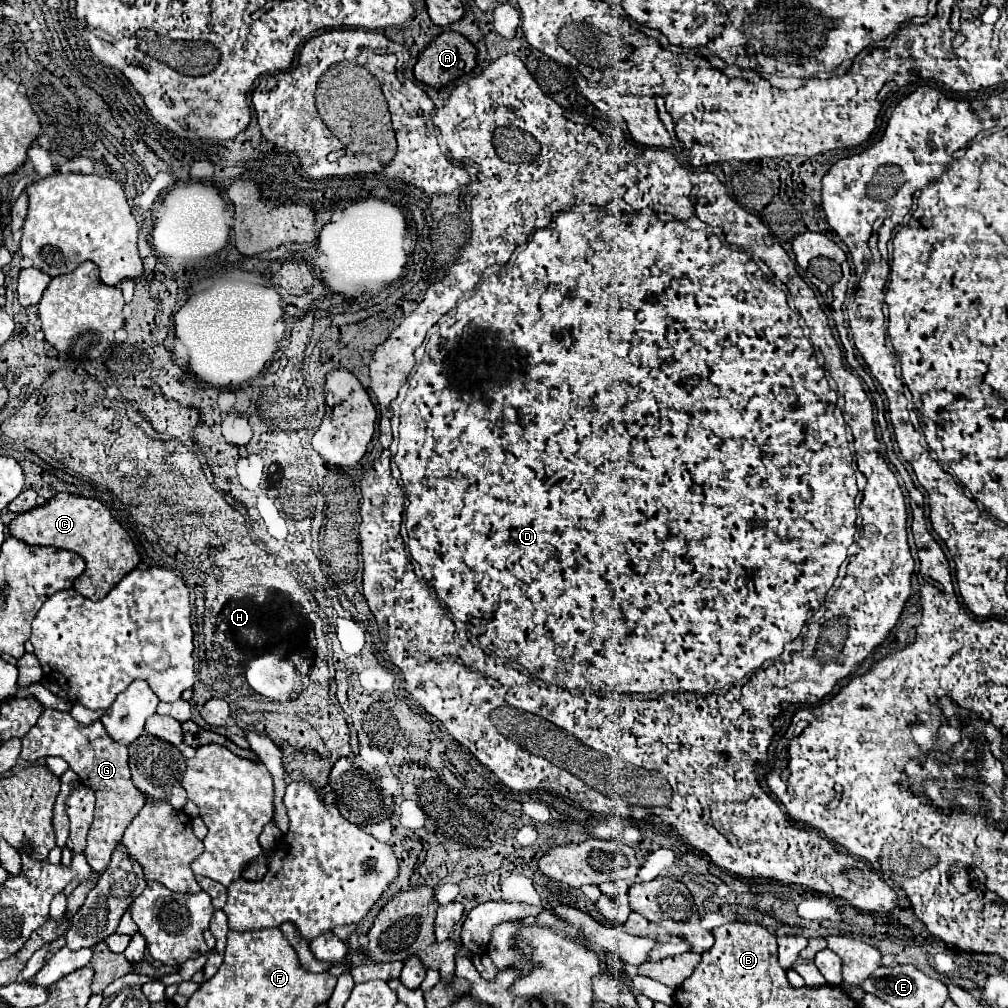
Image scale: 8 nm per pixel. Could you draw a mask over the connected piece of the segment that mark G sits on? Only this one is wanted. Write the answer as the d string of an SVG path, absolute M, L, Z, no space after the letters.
M45 709L37 725L23 737L21 757L33 763L49 755L63 757L69 763L69 767L79 775L81 783L93 789L97 797L95 819L87 835L85 857L95 871L105 871L105 867L109 865L111 851L121 841L125 827L145 805L145 795L139 793L131 781L131 771L127 767L127 747L113 741L101 721L95 721L91 725L81 725L71 717L71 713Z

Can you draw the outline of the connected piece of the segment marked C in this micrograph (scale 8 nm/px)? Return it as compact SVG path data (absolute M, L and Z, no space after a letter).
M57 493L49 503L17 515L9 523L9 533L29 545L51 545L81 555L87 563L83 575L75 579L75 591L91 601L103 599L125 573L137 567L139 555L129 533L111 517L109 509L97 499Z

